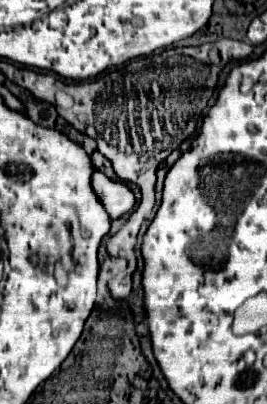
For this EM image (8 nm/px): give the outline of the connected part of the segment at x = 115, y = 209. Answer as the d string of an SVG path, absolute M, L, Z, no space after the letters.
M94 170L92 174L92 188L112 220L134 208L134 194L130 192L130 188L126 188L122 182L110 180L100 170Z

